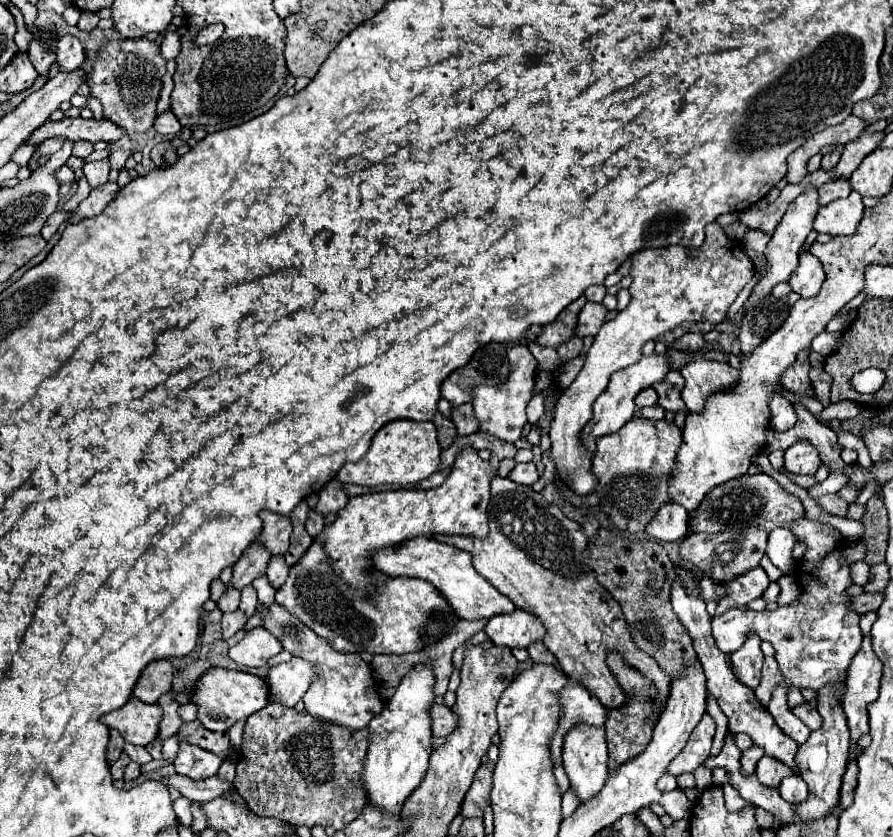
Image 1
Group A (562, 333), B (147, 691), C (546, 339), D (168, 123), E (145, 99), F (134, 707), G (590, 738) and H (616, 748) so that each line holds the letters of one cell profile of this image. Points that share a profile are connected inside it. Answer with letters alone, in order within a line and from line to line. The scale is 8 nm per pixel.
A C
B
D
E
F
G
H

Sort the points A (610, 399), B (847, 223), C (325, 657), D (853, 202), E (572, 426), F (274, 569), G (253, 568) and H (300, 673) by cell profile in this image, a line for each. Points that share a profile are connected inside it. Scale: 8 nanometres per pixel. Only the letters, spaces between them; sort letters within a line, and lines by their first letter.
A
B D
C
E
F
G
H

